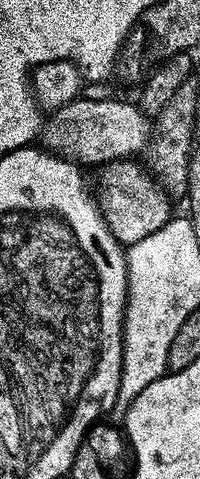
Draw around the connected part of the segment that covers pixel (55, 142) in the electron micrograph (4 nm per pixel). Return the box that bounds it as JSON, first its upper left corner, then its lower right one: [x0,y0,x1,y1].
[42,98,154,166]

